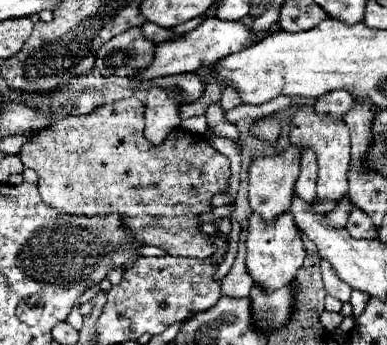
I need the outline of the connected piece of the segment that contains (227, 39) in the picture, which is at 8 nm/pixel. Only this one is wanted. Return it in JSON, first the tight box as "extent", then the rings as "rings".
{"extent":[135,18,257,80],"rings":[[[207,18],[195,30],[191,30],[191,32],[187,32],[171,42],[157,44],[153,64],[147,70],[143,70],[143,74],[139,74],[135,78],[145,80],[145,78],[155,78],[155,76],[173,76],[173,74],[193,72],[203,62],[215,62],[219,58],[225,58],[227,54],[235,54],[235,52],[251,46],[255,40],[257,40],[257,34],[241,22],[225,22],[219,18]]]}

